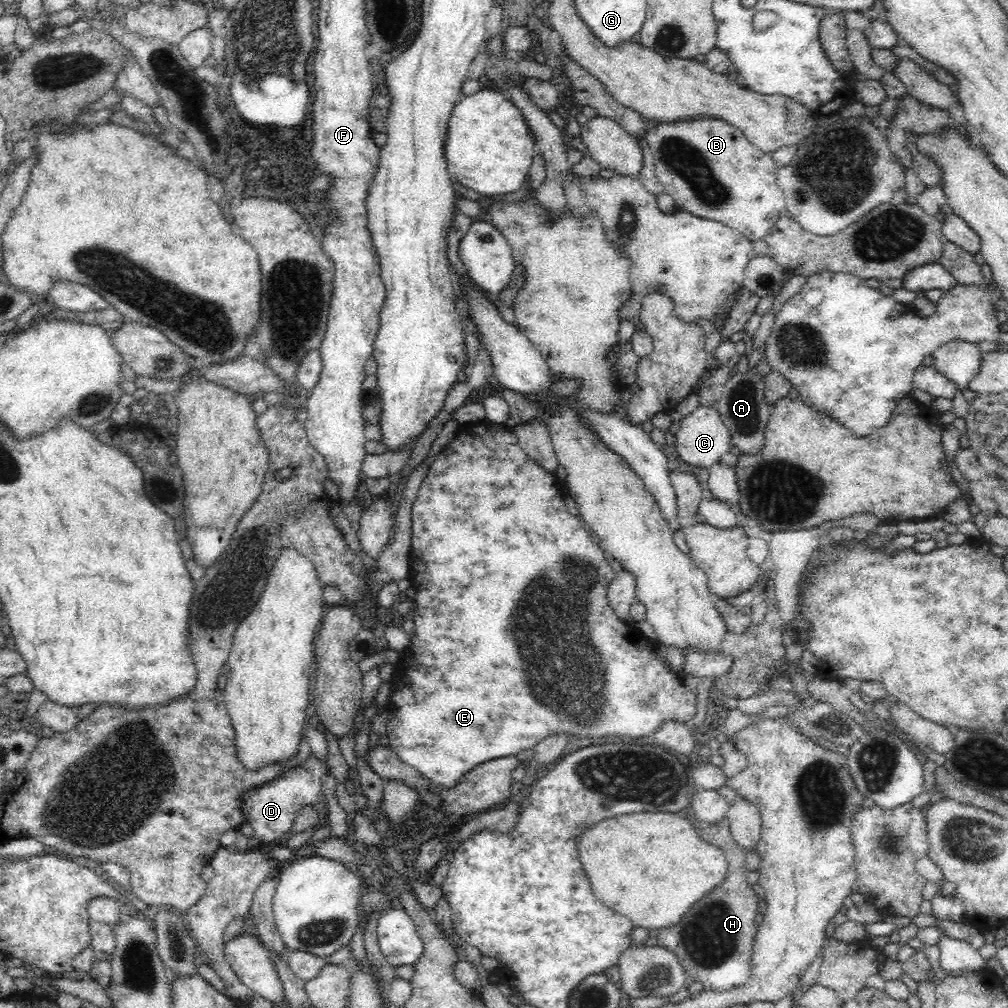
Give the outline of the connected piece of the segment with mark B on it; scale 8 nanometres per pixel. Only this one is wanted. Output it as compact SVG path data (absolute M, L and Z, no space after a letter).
M698 117L696 120L676 124L658 124L650 128L645 137L654 155L655 176L664 192L676 201L679 210L703 220L720 222L756 242L765 238L765 234L780 219L780 213L786 209L784 195L777 185L779 168L770 155L753 146L738 128L717 120L716 117Z

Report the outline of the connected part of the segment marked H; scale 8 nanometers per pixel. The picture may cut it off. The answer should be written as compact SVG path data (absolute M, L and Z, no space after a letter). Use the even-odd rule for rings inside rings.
M727 815L724 816L724 818L712 822L710 825L703 826L702 830L699 832L701 835L701 838L704 838L704 841L715 845L717 848L719 847L720 850L722 850L722 853L725 854L726 860L727 860L727 875L725 876L725 879L717 886L712 888L710 892L704 897L700 899L700 902L697 902L686 912L684 915L684 918L676 924L676 926L673 927L666 927L664 930L660 930L660 932L654 932L653 934L658 934L658 940L657 945L661 946L662 948L668 949L670 952L673 952L677 959L679 960L679 963L682 965L682 968L684 969L684 974L686 975L686 978L691 978L693 982L698 982L703 986L704 991L716 991L716 992L724 992L728 991L730 989L736 988L738 985L744 984L749 979L750 974L750 968L752 966L751 964L751 956L753 953L753 946L755 943L756 938L756 924L754 924L754 918L756 918L756 915L761 912L761 909L759 907L760 902L756 897L756 893L754 893L754 887L748 884L746 881L746 875L748 873L748 870L746 869L746 858L745 858L745 851L733 840L733 836L731 835L730 830L730 823L729 818Z

